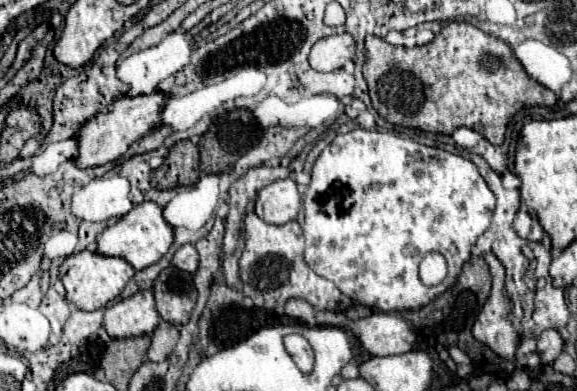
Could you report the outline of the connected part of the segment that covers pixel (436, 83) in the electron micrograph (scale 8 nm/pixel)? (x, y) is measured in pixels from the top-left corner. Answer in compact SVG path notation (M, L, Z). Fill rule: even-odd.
M448 22L440 30L436 40L416 48L392 46L382 38L368 36L364 78L370 88L372 106L384 120L398 126L420 128L424 132L440 134L452 134L454 128L466 126L488 138L494 146L500 146L504 142L508 122L524 106L554 106L558 100L558 96L552 90L538 84L526 74L520 60L514 56L512 48L506 42L466 22Z

